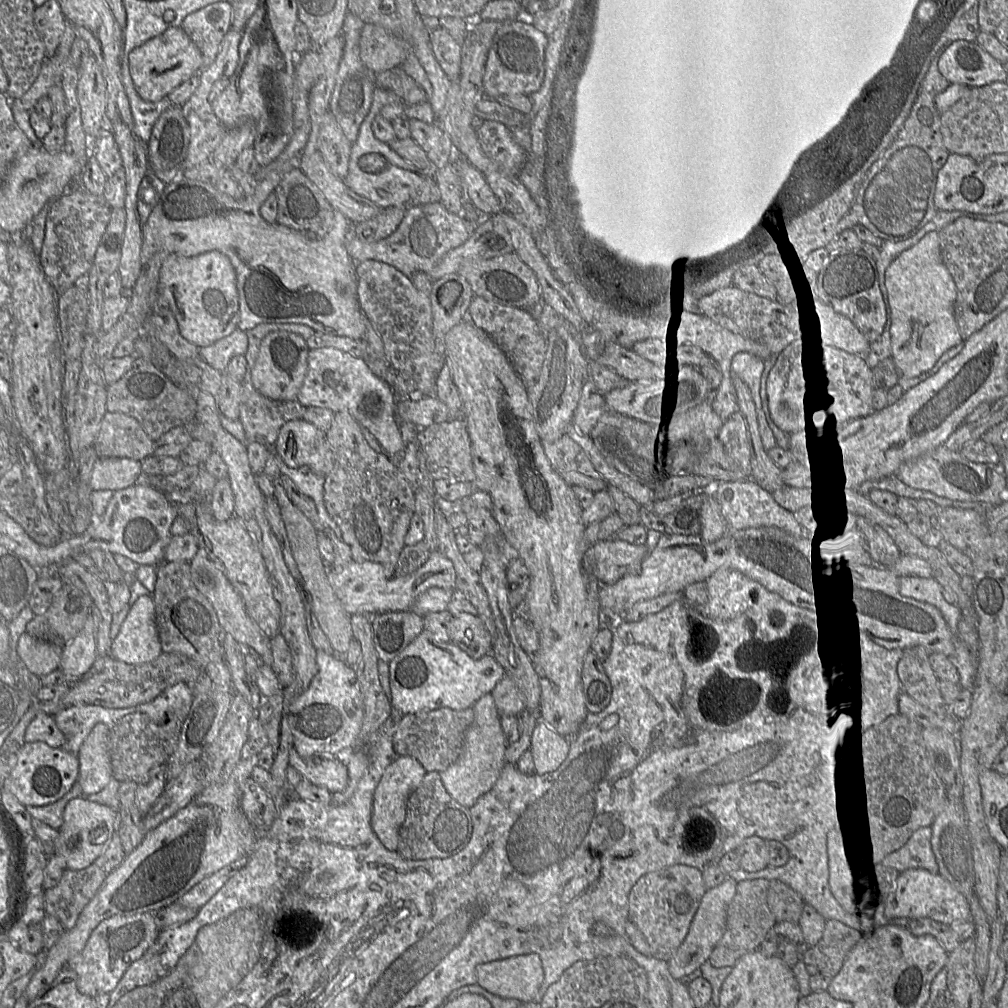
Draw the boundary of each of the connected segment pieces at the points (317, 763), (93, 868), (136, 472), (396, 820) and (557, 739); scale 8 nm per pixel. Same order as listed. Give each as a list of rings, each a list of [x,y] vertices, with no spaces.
[[[294,746],[289,752],[289,764],[300,772],[302,778],[325,787],[331,793],[342,792],[348,785],[348,769],[335,755],[321,754],[313,758],[299,755]]]
[[[117,824],[117,830],[113,833],[107,848],[91,865],[81,870],[66,869],[57,886],[44,891],[46,914],[56,917],[65,930],[72,929],[84,907],[95,896],[106,877],[121,864],[125,856]]]
[[[98,457],[93,465],[90,486],[93,490],[117,490],[143,479],[141,463],[130,458]]]
[[[397,756],[385,769],[374,795],[371,816],[371,827],[389,851],[397,851],[399,842],[399,829],[406,817],[407,801],[410,794],[420,785],[427,771],[410,756]]]
[[[538,720],[530,736],[530,751],[535,773],[543,775],[561,766],[569,753],[569,741]]]

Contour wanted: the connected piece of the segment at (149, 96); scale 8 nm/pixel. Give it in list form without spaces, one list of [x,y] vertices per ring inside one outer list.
[[[171,27],[131,50],[128,64],[139,96],[145,101],[158,102],[185,80],[199,74],[202,68],[202,54],[181,27]]]

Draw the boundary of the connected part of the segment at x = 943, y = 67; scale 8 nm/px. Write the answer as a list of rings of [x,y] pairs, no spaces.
[[[953,42],[940,56],[938,68],[950,83],[968,87],[982,87],[1007,79],[1007,66],[976,42]]]

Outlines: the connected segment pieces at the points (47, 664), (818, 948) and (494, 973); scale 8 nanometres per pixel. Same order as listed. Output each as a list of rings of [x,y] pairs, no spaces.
[[[23,633],[18,640],[16,654],[27,669],[43,677],[60,666],[62,647]]]
[[[828,919],[819,942],[803,951],[802,960],[806,965],[817,967],[823,975],[833,978],[841,969],[845,957],[855,944],[862,938],[864,932],[852,928],[836,919]]]
[[[529,953],[478,964],[476,977],[476,983],[493,995],[530,1002],[543,982],[543,968],[539,955]]]

